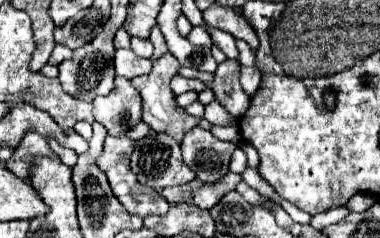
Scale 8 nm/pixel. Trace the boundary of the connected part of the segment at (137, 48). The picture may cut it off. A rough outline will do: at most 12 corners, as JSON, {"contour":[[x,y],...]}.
{"contour":[[132,38],[132,50],[142,58],[152,56],[152,42]]}

